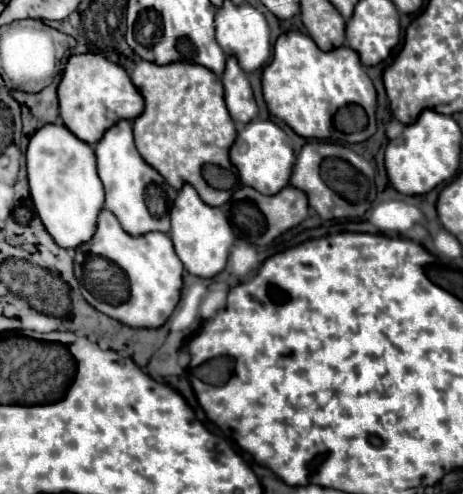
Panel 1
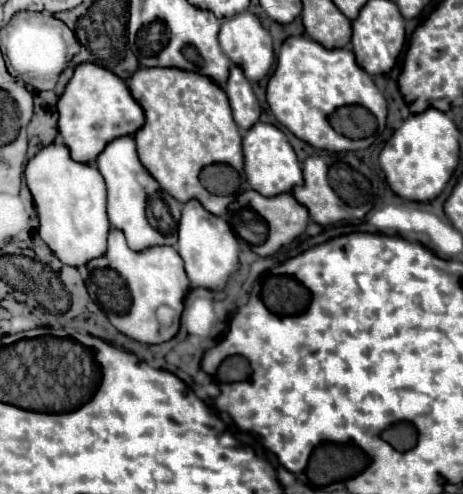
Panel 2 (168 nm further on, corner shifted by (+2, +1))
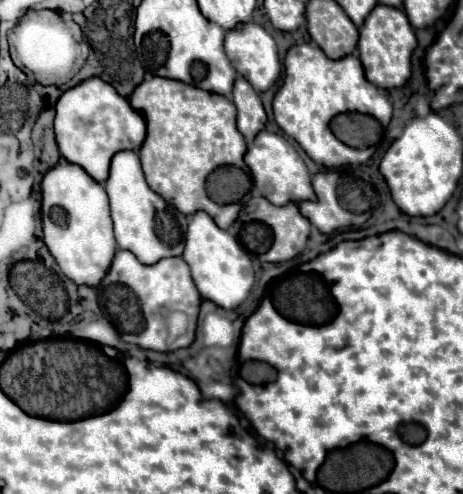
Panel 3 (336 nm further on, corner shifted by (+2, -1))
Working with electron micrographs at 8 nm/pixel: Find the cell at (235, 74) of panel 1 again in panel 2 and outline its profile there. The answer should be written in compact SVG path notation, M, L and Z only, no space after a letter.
M230 66L230 76L226 82L226 94L234 112L234 122L248 130L254 122L260 118L260 104L252 92L252 86L248 78L244 78L244 72L238 66Z

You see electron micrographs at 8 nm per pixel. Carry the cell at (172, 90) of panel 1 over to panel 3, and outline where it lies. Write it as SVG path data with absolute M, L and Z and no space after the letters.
M146 78L130 96L130 106L146 120L146 140L138 150L148 186L178 212L194 214L204 210L212 220L228 230L237 220L242 203L218 206L204 194L206 176L220 164L246 166L246 142L236 128L236 106L220 94L212 94L178 80Z

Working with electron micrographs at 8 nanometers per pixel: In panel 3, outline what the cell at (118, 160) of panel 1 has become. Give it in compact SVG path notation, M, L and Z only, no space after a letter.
M124 150L112 158L110 178L104 182L104 188L106 188L106 194L110 198L116 242L122 250L130 250L142 264L156 264L162 258L180 256L182 242L178 246L164 244L164 242L160 242L160 238L154 232L156 212L164 210L166 202L162 202L162 198L158 198L158 194L148 188L144 174L142 174L142 168L140 168L140 158L136 152Z

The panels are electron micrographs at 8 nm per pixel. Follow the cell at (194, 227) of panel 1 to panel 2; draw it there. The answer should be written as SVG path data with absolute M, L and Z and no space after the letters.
M188 200L182 206L182 218L178 222L178 242L176 250L184 260L186 274L192 282L192 286L204 286L212 290L220 290L228 276L238 268L238 252L240 244L238 238L234 236L232 228L222 216L210 214L204 210L204 206L196 200Z

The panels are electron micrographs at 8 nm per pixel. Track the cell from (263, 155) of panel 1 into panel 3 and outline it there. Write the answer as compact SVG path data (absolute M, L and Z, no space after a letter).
M262 130L254 138L254 142L248 146L246 152L246 164L252 172L254 186L260 190L260 194L270 200L276 206L284 206L288 202L304 202L304 200L316 200L316 194L310 184L310 172L302 160L302 156L296 152L296 148L280 134Z

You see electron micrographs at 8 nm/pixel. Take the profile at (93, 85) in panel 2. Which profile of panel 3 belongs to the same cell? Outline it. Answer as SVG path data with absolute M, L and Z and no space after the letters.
M88 78L66 90L58 100L54 132L60 154L70 164L82 166L96 182L102 184L108 178L110 160L116 152L136 152L140 148L146 136L146 122L110 84L100 78Z

